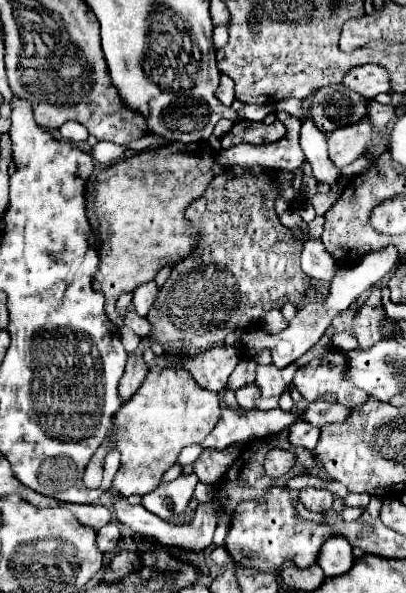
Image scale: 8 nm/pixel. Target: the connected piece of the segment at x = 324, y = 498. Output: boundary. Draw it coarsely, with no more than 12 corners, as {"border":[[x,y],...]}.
{"border":[[317,488],[299,490],[299,500],[311,512],[329,512],[335,494]]}

